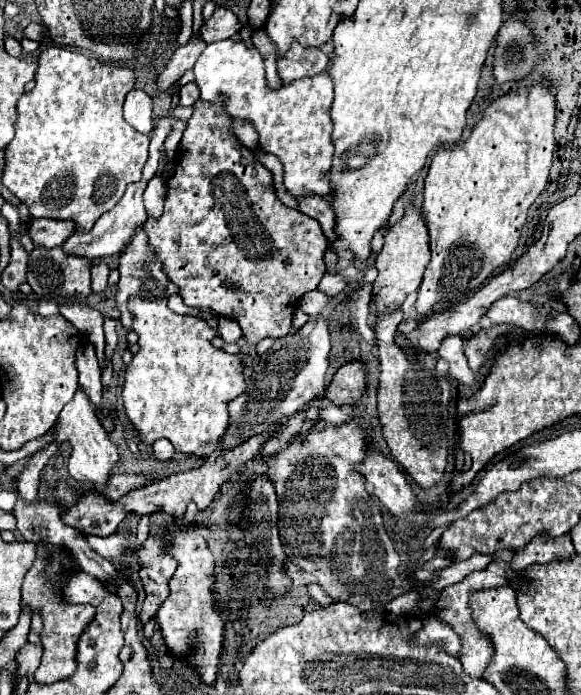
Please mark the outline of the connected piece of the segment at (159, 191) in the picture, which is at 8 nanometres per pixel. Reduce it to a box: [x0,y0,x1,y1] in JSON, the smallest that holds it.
[143,175,167,219]

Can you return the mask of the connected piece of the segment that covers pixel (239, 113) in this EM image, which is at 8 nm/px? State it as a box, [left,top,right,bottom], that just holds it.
[193,39,333,199]

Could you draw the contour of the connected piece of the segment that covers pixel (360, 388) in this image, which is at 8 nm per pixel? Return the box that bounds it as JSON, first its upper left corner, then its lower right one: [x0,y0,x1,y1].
[323,361,367,405]

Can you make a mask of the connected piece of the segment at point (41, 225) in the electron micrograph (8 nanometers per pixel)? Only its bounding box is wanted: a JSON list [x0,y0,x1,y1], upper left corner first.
[29,219,75,247]

